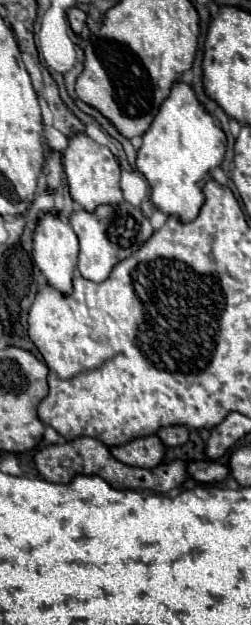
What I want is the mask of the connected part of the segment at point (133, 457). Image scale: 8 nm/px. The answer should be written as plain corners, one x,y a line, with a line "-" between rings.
150,435
150,437
134,439
134,441
130,441
126,445
120,445
120,447
112,447
110,453
118,461
122,461
126,465
152,469
152,467
156,467
162,461
164,445
162,445
162,441
156,435

